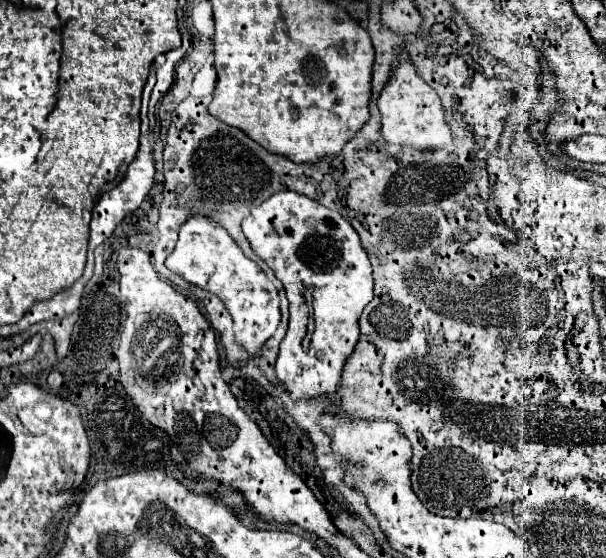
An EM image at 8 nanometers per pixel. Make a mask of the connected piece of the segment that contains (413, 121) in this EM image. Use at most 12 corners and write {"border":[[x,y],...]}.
{"border":[[398,54],[378,98],[388,144],[442,150],[440,96]]}

